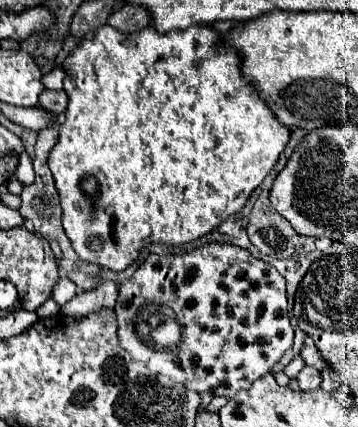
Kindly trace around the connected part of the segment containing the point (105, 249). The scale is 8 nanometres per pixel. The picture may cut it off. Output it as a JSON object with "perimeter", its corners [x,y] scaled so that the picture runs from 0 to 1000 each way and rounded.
{"perimeter":[[[293,59],[265,77],[249,77],[237,96],[176,148],[182,166],[193,171],[193,180],[182,185],[193,251],[170,288],[165,335],[137,363],[137,396],[148,405],[154,438],[170,461],[176,536],[226,611],[265,616],[310,635],[349,635],[372,611],[383,611],[388,593],[416,574],[450,569],[466,578],[506,578],[517,569],[534,569],[606,536],[634,508],[668,499],[690,475],[696,457],[707,452],[707,443],[718,443],[746,415],[746,405],[768,391],[785,354],[807,330],[807,302],[763,274],[757,255],[735,246],[729,227],[718,227],[718,218],[707,218],[696,199],[679,190],[662,124],[645,115],[617,119],[601,115],[606,91],[612,77],[589,73],[573,59],[539,59],[522,73],[472,73],[455,82],[444,82],[427,63],[405,63],[399,73],[372,82],[344,82],[316,63]]]}

